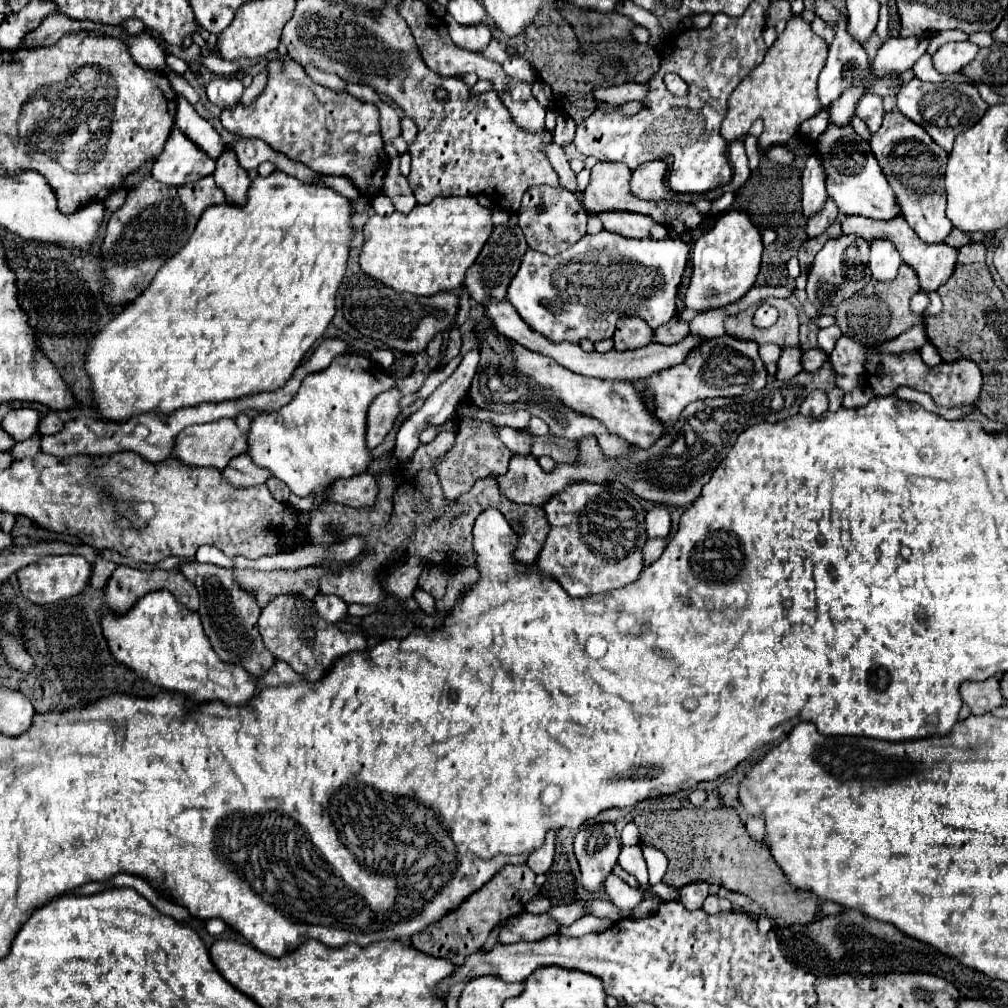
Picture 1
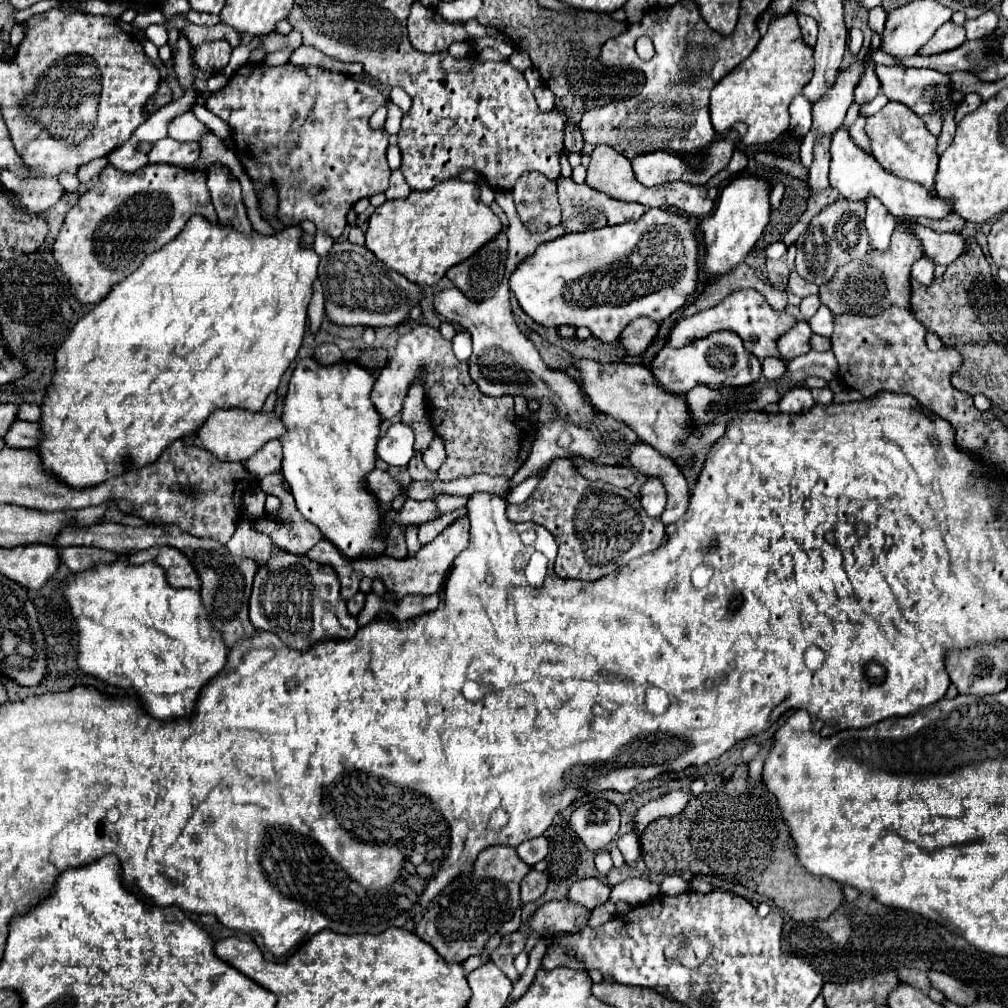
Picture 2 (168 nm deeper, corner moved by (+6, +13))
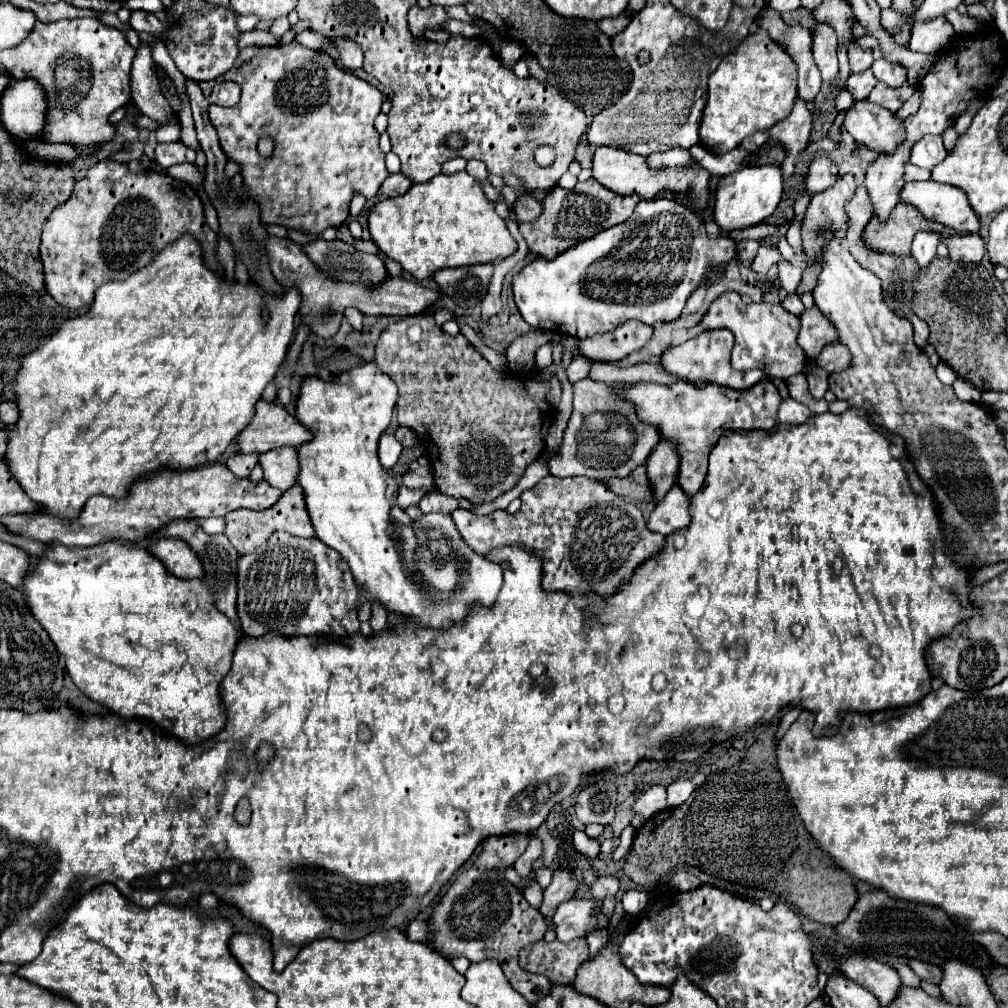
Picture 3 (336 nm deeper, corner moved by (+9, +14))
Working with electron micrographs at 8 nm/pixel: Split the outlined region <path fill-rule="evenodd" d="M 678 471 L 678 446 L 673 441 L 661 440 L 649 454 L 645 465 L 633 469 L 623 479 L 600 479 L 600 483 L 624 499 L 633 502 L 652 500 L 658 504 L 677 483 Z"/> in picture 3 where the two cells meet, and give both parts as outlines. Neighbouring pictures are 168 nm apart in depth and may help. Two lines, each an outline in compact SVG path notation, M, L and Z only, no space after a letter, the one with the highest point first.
M661 440L649 454L645 467L651 500L658 504L667 496L670 487L677 483L679 453L676 443Z
M645 465L633 469L630 475L623 477L623 479L600 479L600 483L603 483L615 494L619 494L624 499L632 500L633 502L651 500Z

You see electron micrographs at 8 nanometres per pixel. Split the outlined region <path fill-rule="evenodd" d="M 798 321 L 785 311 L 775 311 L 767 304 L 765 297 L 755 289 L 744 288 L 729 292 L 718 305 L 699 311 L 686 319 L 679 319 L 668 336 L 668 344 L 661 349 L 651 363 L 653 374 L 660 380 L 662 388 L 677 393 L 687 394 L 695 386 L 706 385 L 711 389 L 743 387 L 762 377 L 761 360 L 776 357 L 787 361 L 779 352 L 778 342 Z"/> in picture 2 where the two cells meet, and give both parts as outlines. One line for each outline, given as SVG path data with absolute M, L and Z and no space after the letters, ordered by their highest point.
M744 288L729 292L729 295L718 305L699 311L686 319L679 319L668 336L669 347L680 348L690 345L692 341L701 339L710 333L716 331L729 330L737 333L740 340L743 341L744 349L750 356L763 360L768 357L776 357L780 361L787 361L786 357L779 352L778 342L785 333L789 332L798 321L785 311L775 311L767 304L765 297L761 293L755 292L755 289Z
M729 330L710 333L685 347L666 346L651 363L652 372L662 388L677 394L687 394L699 385L711 389L743 387L762 377L761 366L760 359L746 353L739 335Z

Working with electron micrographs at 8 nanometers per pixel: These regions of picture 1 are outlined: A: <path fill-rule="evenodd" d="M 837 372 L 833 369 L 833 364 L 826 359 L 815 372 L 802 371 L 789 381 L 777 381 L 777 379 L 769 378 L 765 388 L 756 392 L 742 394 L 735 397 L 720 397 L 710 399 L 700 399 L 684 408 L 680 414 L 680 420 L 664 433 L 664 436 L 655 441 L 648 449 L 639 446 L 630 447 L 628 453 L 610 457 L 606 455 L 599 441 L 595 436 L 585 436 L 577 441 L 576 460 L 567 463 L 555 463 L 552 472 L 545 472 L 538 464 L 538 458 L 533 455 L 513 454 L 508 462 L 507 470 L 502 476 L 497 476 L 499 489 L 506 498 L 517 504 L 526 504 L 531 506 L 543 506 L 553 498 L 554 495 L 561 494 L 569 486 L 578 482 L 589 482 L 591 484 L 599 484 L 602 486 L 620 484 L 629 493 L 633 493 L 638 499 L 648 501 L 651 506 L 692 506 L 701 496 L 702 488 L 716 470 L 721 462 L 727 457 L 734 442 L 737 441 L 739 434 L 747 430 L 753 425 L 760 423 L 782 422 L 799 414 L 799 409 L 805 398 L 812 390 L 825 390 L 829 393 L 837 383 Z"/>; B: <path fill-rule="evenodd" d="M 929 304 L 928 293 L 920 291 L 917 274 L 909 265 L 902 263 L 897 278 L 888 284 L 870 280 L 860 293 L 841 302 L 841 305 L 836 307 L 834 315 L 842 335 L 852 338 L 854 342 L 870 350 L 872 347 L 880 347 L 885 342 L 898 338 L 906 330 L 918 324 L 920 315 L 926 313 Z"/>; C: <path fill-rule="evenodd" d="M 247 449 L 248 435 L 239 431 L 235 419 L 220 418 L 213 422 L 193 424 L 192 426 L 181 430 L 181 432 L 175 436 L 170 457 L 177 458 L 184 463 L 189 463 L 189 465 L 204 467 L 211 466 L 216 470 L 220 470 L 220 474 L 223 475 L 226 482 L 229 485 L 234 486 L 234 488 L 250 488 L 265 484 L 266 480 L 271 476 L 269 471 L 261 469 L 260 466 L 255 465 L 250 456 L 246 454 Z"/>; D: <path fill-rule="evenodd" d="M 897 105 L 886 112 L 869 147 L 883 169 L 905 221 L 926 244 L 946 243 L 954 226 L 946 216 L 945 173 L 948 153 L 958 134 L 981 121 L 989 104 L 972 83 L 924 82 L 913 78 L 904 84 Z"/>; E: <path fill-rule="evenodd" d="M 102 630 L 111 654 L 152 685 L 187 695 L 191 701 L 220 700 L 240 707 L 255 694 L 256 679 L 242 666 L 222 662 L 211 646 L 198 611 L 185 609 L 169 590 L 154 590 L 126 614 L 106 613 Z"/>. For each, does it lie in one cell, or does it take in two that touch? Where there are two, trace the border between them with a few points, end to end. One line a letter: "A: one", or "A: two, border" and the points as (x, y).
A: one
B: two, border (919, 291), (909, 301), (909, 308), (919, 315)
C: two, border (245, 453), (238, 453), (220, 471)
D: two, border (895, 108), (920, 125), (947, 153)
E: one

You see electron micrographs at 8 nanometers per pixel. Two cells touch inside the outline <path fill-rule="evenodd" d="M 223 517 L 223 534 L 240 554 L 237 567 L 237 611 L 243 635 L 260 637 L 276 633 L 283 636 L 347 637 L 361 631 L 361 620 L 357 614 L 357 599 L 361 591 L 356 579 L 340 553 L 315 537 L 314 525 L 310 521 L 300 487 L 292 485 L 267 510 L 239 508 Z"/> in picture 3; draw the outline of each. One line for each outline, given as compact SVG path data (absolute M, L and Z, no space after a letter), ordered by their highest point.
M292 485L289 490L282 493L276 504L267 510L253 511L239 508L228 512L228 515L223 517L225 521L223 534L228 537L233 548L236 548L240 555L252 553L260 548L260 545L266 544L274 532L282 531L295 537L315 538L314 525L310 521L306 503L304 503L303 492L297 485Z
M274 532L266 544L260 545L254 552L240 555L239 565L237 567L237 611L240 618L243 635L260 637L268 633L276 633L283 636L324 636L324 637L347 637L361 631L361 620L357 614L357 599L361 591L352 575L350 567L344 562L340 553L327 544L323 544L318 537L302 538L287 534L287 532Z

